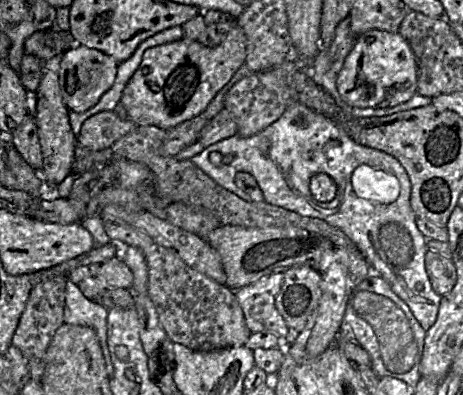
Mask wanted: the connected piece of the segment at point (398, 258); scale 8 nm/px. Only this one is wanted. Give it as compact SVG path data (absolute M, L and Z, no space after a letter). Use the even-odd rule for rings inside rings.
M290 101L283 114L257 134L248 137L242 137L238 134L232 135L209 145L189 160L218 185L244 201L250 201L250 196L240 189L234 181L238 171L247 172L255 178L265 202L302 216L322 219L329 225L338 228L354 242L372 272L381 276L392 291L406 302L425 330L431 328L436 322L442 296L433 290L425 269L425 254L428 248L426 237L416 225L417 217L410 204L411 182L409 176L393 156L356 143L340 124L299 102ZM330 140L336 140L339 144L325 151L325 145ZM212 152L221 154L222 164L214 164L210 160L209 156ZM317 173L328 174L336 183L337 194L333 200L318 202L312 197L309 182L311 177ZM408 290L413 291L415 295L409 297Z

